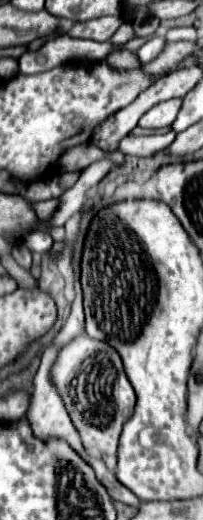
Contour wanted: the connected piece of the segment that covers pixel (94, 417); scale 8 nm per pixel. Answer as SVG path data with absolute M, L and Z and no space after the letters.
M82 334L60 350L50 378L80 434L82 446L86 450L96 448L102 456L114 456L122 426L132 416L136 404L136 394L126 378L120 354L110 344Z

